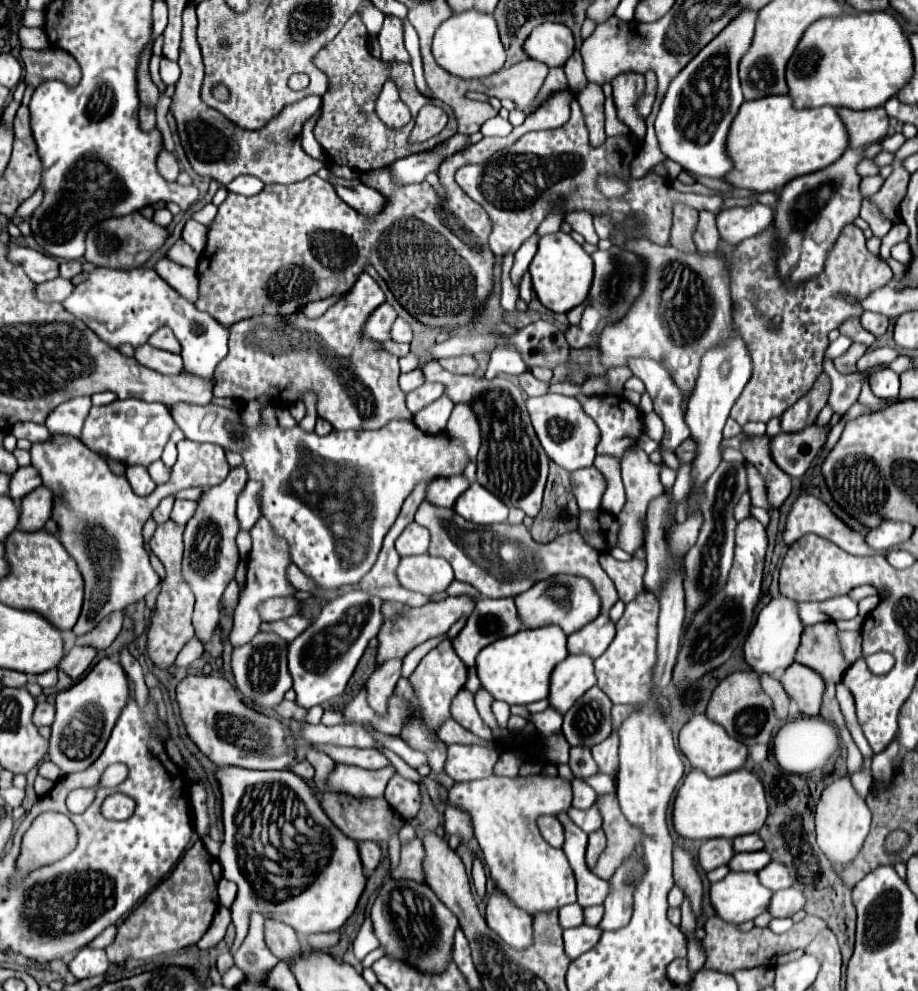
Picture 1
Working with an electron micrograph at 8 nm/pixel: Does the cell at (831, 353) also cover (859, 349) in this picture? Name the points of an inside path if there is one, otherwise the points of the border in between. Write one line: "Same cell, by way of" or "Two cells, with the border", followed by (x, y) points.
Two cells, with the border (834, 361), (834, 358), (837, 358), (838, 356), (845, 354), (848, 351), (848, 348), (850, 348), (850, 346), (853, 343)

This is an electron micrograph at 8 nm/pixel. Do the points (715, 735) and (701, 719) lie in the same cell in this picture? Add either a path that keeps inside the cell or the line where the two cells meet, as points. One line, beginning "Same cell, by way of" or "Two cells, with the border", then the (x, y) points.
Same cell, by way of (707, 728)

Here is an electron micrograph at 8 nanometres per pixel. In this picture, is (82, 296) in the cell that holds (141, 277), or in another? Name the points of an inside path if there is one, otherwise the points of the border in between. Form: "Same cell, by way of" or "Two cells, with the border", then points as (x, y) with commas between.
Same cell, by way of (136, 292), (125, 301)

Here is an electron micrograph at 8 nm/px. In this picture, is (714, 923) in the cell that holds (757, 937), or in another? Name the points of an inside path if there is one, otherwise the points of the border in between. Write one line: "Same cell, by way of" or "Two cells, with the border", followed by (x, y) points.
Same cell, by way of (753, 937)

